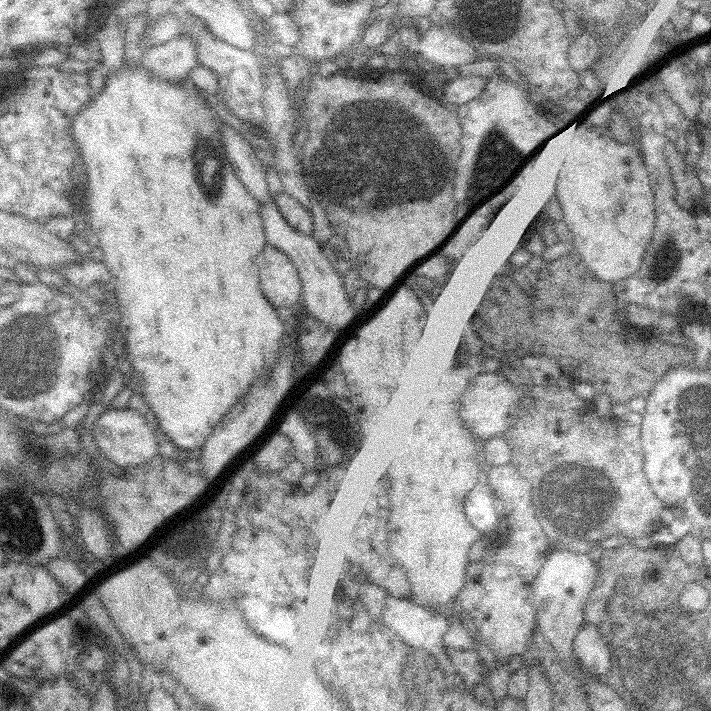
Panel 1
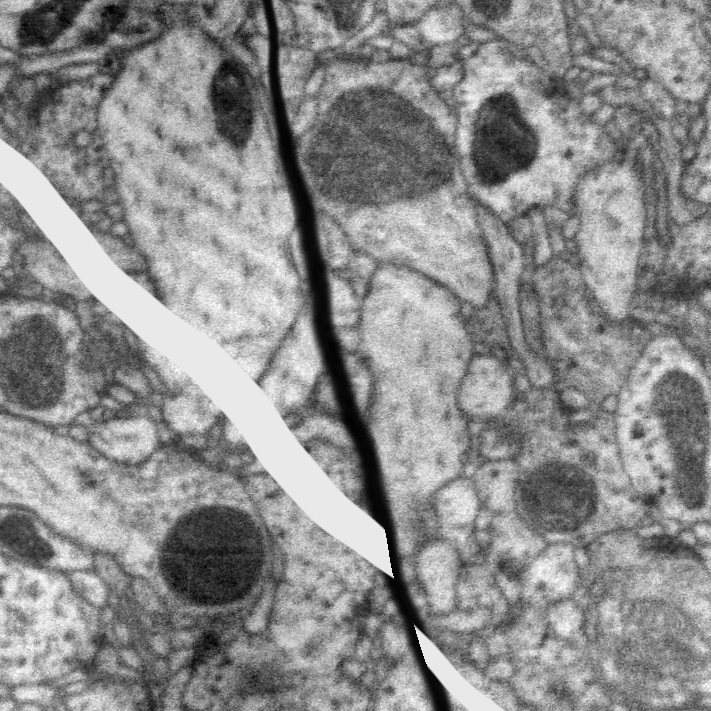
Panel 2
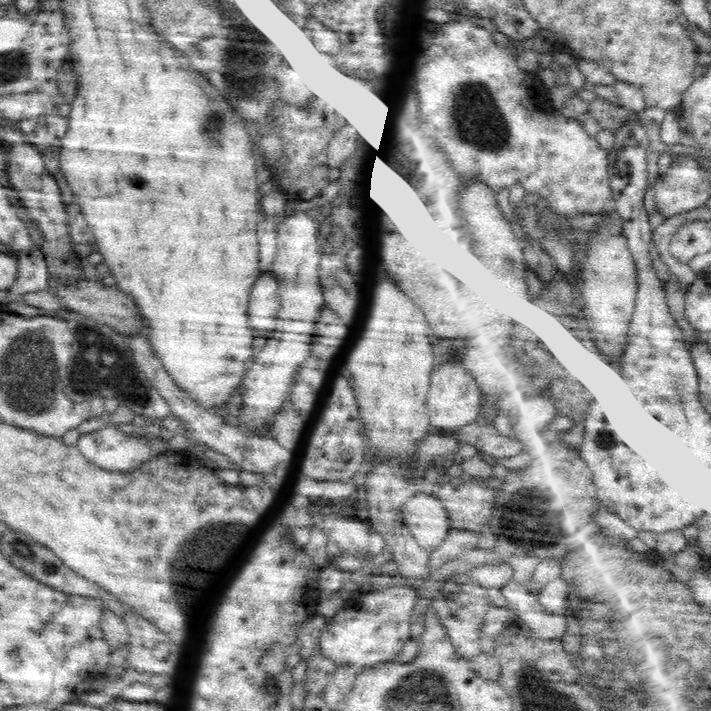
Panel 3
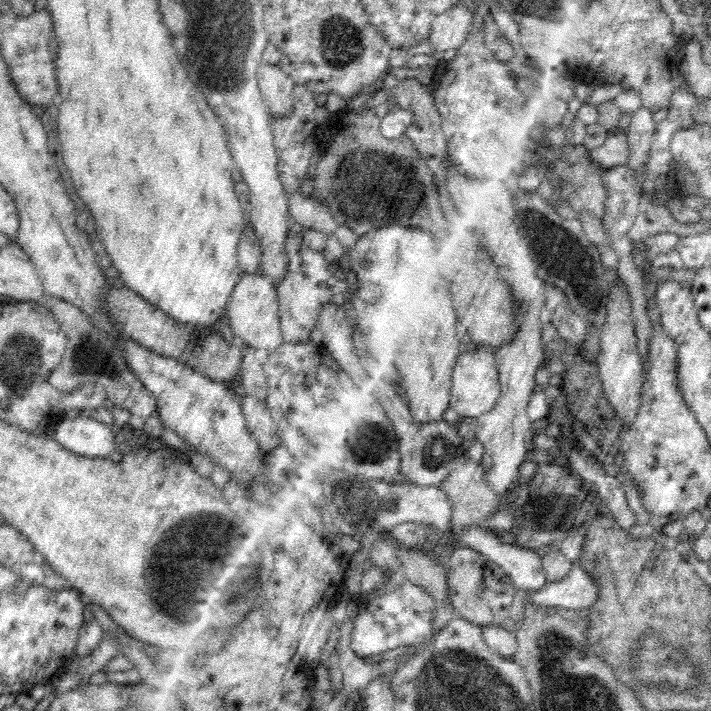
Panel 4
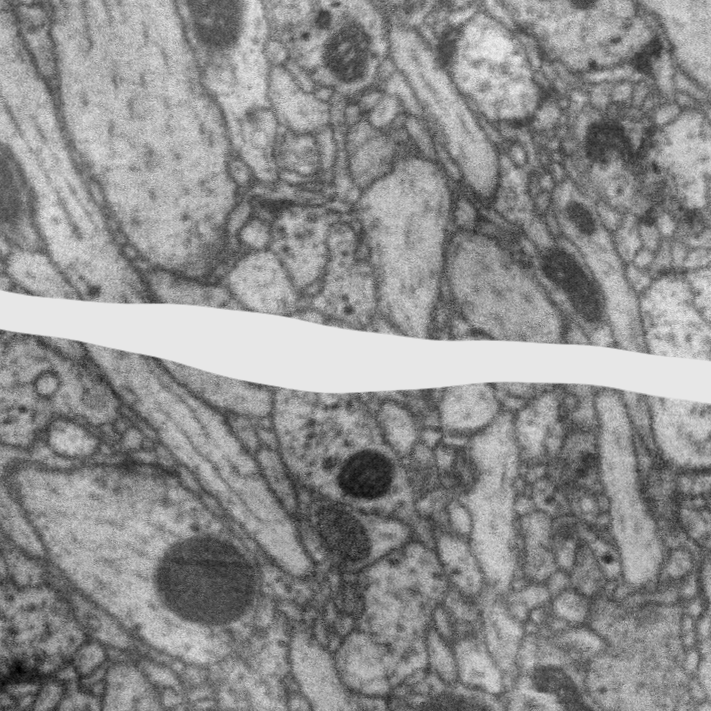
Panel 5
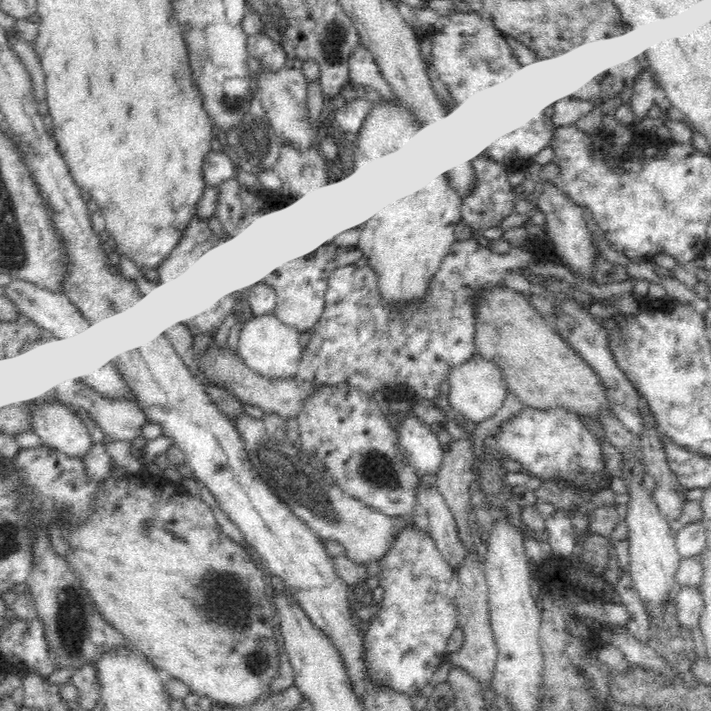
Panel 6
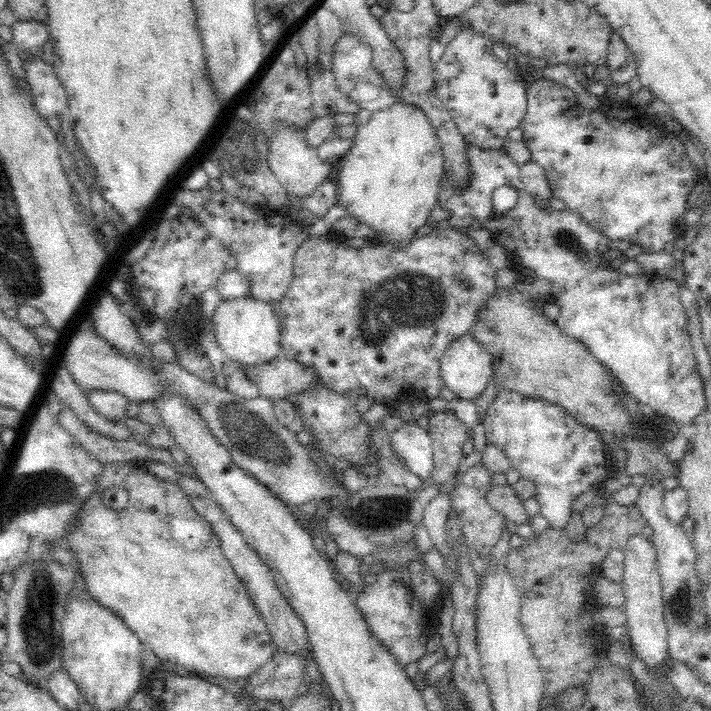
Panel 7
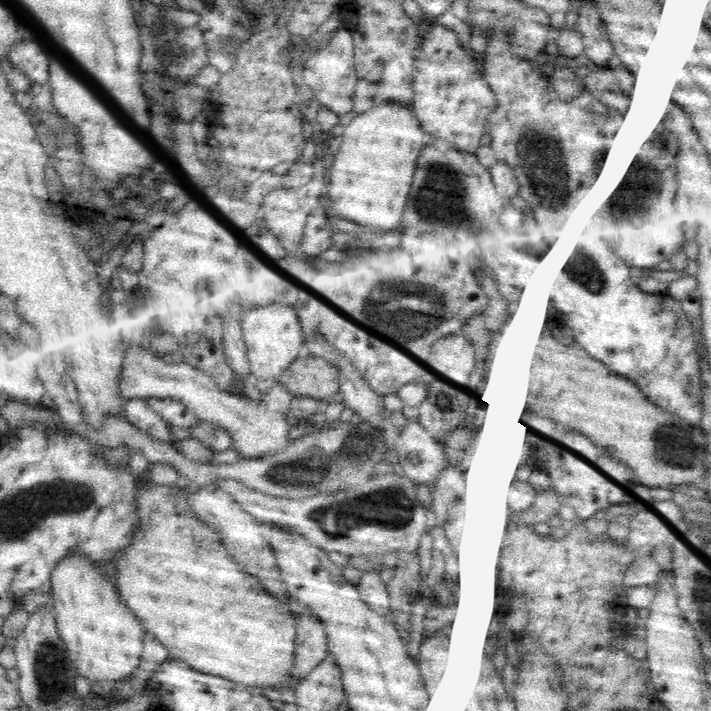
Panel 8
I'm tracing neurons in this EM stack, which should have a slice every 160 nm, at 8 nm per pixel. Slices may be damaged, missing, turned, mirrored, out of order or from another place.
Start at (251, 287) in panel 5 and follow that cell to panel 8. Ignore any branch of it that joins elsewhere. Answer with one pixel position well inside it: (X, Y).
(274, 337)

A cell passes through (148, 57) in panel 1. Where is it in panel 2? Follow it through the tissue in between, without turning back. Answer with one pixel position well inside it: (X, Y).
(228, 14)

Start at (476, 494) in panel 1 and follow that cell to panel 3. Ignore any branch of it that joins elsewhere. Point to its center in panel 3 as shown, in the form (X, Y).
(425, 513)

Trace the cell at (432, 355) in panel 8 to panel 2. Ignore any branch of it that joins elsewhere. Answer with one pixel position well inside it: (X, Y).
(487, 391)

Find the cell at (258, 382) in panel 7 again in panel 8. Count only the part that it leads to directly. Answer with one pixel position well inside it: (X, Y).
(307, 376)

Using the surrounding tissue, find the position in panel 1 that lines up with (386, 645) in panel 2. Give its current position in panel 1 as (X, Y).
(369, 639)

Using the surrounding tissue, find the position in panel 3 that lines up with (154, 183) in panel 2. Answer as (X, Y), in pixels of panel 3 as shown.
(128, 222)

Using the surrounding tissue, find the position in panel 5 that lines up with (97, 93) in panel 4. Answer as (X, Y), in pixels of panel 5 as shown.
(104, 67)

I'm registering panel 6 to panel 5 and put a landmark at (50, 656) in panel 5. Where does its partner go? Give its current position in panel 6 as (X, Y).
(55, 662)

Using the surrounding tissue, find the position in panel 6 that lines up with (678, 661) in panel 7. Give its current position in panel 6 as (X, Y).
(690, 681)

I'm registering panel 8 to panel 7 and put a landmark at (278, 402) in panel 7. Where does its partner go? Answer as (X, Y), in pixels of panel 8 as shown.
(288, 392)

